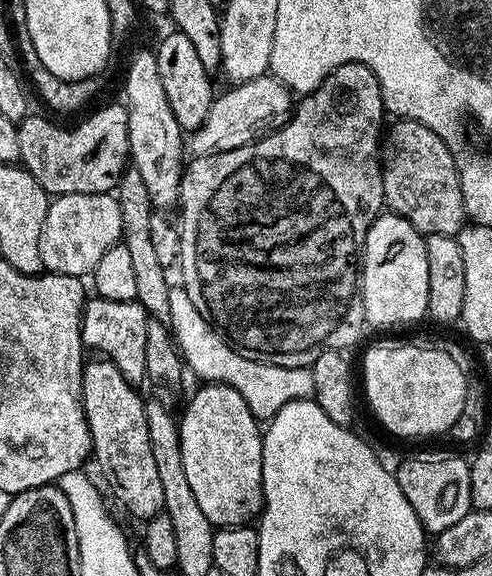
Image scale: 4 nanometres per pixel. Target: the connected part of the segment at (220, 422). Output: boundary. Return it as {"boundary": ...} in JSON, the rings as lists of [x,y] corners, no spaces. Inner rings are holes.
{"boundary":[[[206,383],[201,386],[202,390],[191,399],[186,405],[186,414],[181,414],[180,424],[178,427],[178,438],[180,439],[180,451],[184,459],[184,475],[188,475],[188,483],[192,487],[192,495],[196,495],[196,503],[200,503],[204,515],[208,515],[208,519],[216,527],[229,527],[231,525],[245,525],[253,522],[255,518],[261,514],[264,508],[262,499],[262,434],[258,418],[252,415],[252,411],[248,411],[248,403],[244,403],[244,399],[240,399],[240,391],[236,391],[227,385],[219,385],[217,383]]]}

